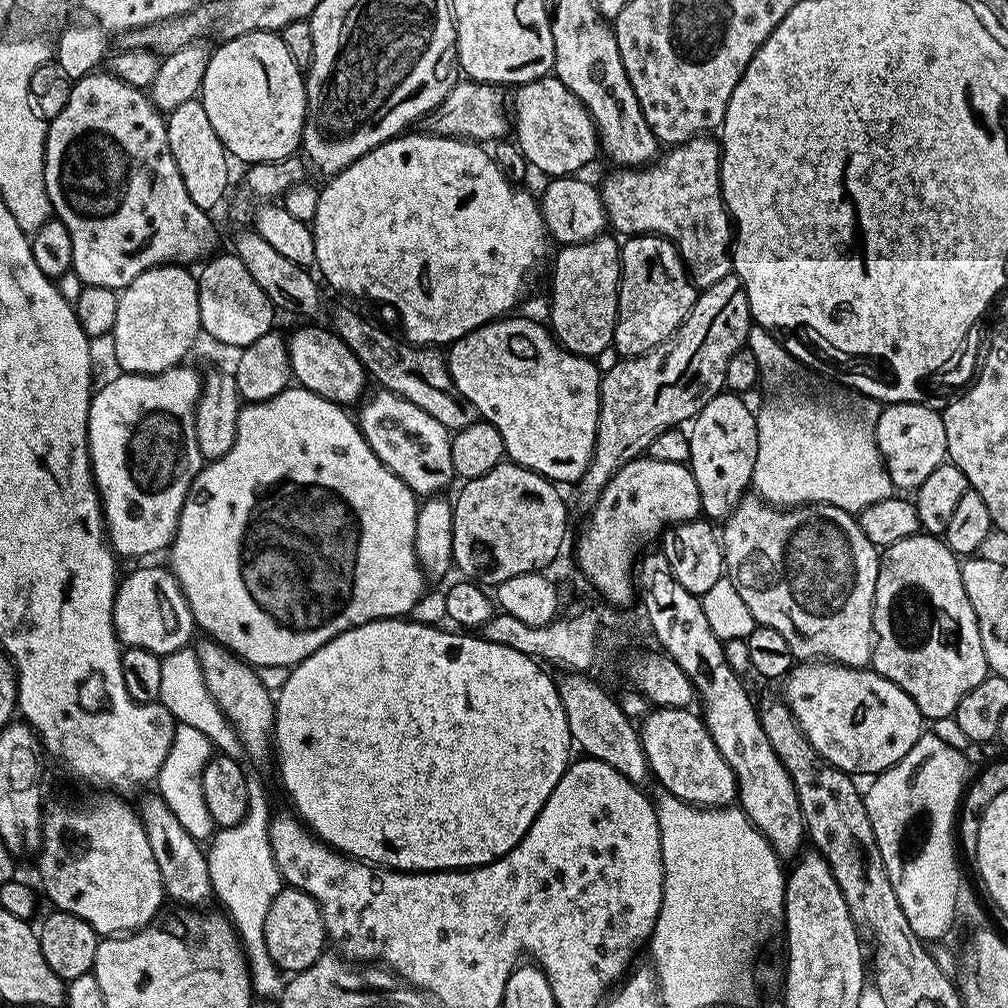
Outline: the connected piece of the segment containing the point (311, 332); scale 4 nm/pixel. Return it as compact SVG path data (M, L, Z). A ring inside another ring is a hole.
M316 322L305 324L308 324L305 328L300 328L293 336L287 337L293 381L299 387L308 388L314 394L335 404L355 405L365 395L364 387L370 384L370 377L365 372L362 362L358 362L350 346L346 346L346 342L342 342L342 338L338 338L331 327L319 328Z

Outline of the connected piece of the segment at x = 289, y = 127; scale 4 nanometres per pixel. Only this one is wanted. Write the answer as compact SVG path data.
M251 32L233 40L223 41L221 48L211 53L206 66L206 78L200 87L199 101L214 126L214 134L224 144L229 157L245 160L251 166L281 160L293 155L301 147L306 118L305 73L290 58L282 38L275 32Z

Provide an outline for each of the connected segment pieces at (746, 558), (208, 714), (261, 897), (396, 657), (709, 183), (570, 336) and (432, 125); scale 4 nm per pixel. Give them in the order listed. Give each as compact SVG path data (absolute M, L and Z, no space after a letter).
M748 494L738 502L738 506L730 513L727 520L723 521L722 543L726 576L732 580L743 601L746 602L747 609L753 615L755 623L762 628L778 630L778 634L786 638L792 655L797 661L831 662L845 664L847 668L867 668L871 665L872 643L874 642L874 590L878 582L881 553L876 545L870 542L870 538L866 538L866 534L860 528L859 519L853 513L833 504L801 504L799 508L777 508L764 503L755 494Z
M195 647L180 648L162 659L162 683L160 686L159 703L170 710L177 724L194 726L194 730L202 730L211 742L213 749L220 754L236 754L237 759L244 762L249 759L246 750L240 747L240 739L236 728L224 716L224 711L218 706L206 690L206 678L202 678L202 666L198 666Z
M248 766L245 767L244 773L246 774L244 815L234 826L216 828L213 831L206 855L212 896L220 899L219 907L236 927L236 934L248 960L253 993L257 997L276 998L284 991L286 980L274 958L270 958L270 950L266 950L266 914L270 910L270 902L278 898L282 887L280 871L274 862L274 850L270 846L268 829L268 823L272 821L274 812L268 806L268 792L264 789L264 780L260 777L259 770Z
M411 618L371 620L359 624L338 634L326 642L326 646L314 650L314 654L295 665L286 682L275 693L274 760L276 756L280 780L292 799L291 807L317 838L354 860L398 872L446 872L492 864L518 846L568 769L568 755L574 752L574 745L555 679L551 675L548 677L533 657L510 650L510 646L498 646L479 634L465 634L460 630L443 632L442 629L420 624Z
M711 135L696 136L686 144L669 147L659 159L642 168L612 170L604 184L599 185L609 225L613 229L616 227L617 233L655 234L671 240L684 259L684 267L692 283L700 290L714 286L714 282L726 278L733 271L731 251L734 247L734 225L724 204L720 185L720 154L719 143Z
M601 234L590 242L566 244L559 249L560 253L551 261L552 264L552 309L548 316L552 319L550 331L553 337L575 356L595 358L606 347L612 346L618 318L618 294L620 293L620 244L615 235Z
M461 79L442 98L433 112L422 121L423 131L434 136L458 136L462 140L483 142L503 140L510 132L510 112L506 107L506 96L495 84L484 84L480 80Z

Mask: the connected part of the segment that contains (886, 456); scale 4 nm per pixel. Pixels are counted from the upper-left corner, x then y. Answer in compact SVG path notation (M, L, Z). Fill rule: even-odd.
M918 403L889 404L880 411L876 416L876 444L892 485L902 492L914 492L947 459L944 417L937 409Z

